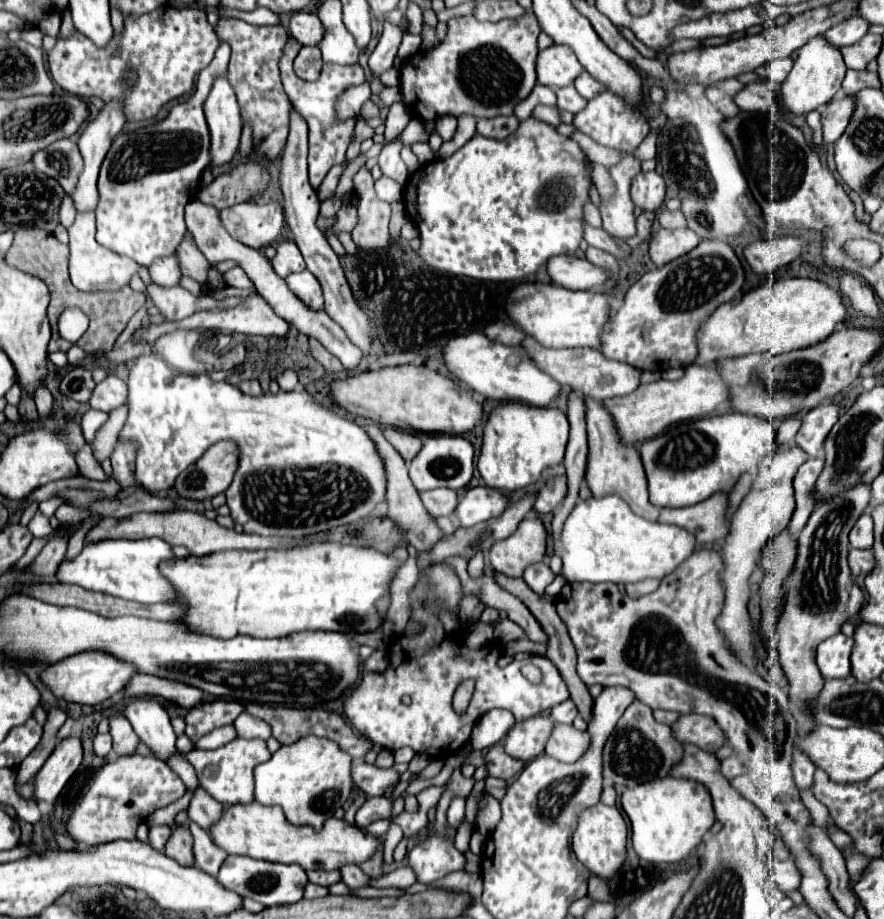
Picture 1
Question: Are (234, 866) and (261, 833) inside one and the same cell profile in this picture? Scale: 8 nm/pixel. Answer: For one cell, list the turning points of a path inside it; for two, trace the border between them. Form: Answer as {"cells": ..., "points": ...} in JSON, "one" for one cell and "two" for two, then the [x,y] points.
{"cells":"two","points":[[226,856],[247,856],[252,857],[253,859],[263,861],[284,863],[285,865],[295,864],[300,865],[306,872]]}

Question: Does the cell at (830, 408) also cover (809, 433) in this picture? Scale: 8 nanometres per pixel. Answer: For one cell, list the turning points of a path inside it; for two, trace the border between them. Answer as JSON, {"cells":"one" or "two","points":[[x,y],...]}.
{"cells":"one","points":[[813,419]]}

